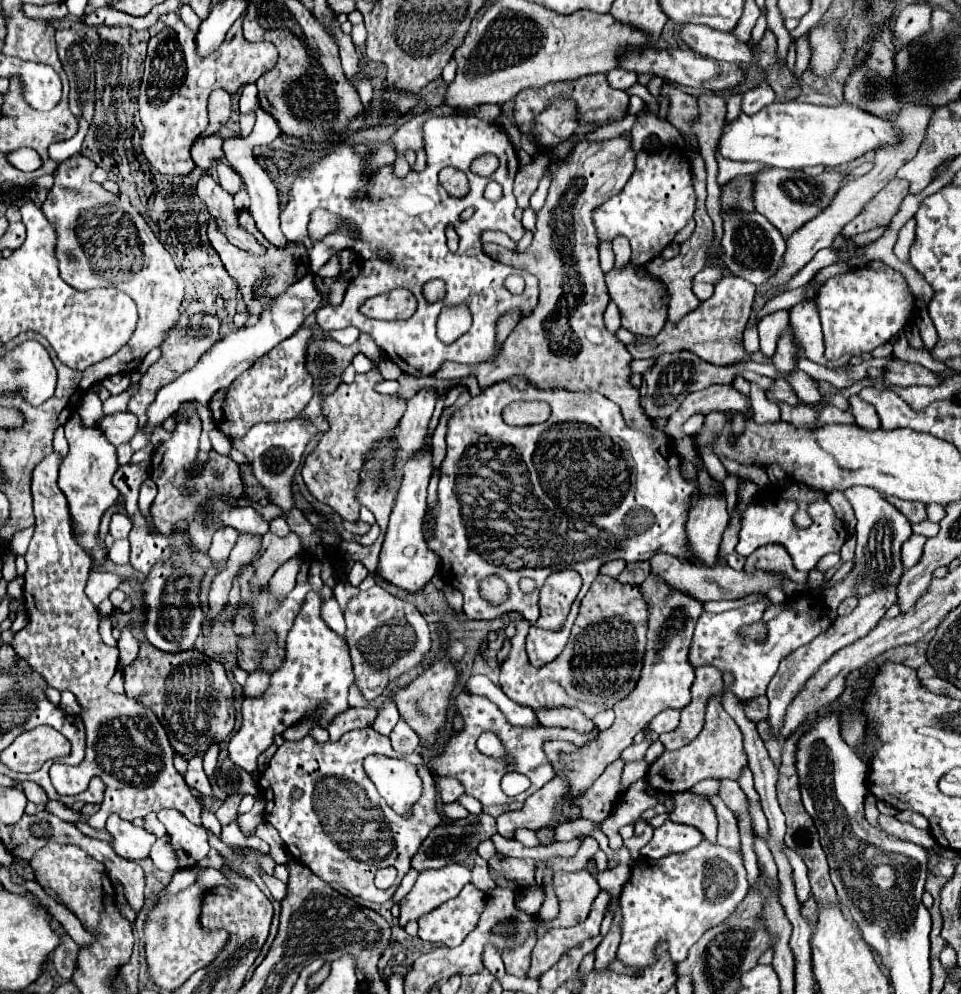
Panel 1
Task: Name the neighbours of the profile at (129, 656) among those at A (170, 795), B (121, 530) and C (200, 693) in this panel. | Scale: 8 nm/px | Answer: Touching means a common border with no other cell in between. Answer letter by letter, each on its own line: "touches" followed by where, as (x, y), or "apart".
A: touches (118, 657)
B: apart
C: touches (135, 658)

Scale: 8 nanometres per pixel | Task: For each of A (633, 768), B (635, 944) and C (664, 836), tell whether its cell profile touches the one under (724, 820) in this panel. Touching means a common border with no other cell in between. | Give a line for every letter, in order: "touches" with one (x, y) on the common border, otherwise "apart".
A: apart
B: touches (727, 848)
C: apart

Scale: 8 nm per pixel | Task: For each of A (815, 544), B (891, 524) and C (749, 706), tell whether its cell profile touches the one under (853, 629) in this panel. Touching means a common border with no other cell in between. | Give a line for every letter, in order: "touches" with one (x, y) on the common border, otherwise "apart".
A: apart
B: touches (876, 587)
C: touches (768, 706)

